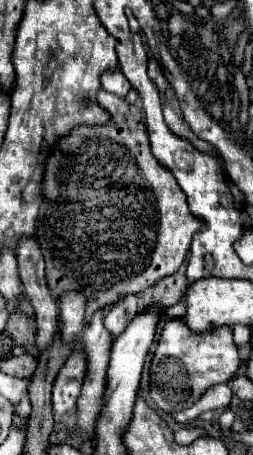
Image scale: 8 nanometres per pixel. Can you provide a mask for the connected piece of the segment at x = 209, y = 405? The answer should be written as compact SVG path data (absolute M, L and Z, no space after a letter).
M227 383L218 384L207 390L189 409L172 414L177 423L189 423L197 419L202 411L227 407L233 392Z

